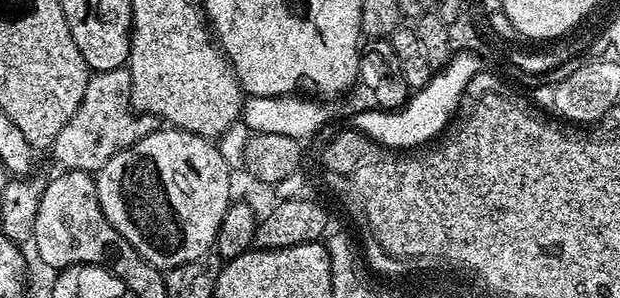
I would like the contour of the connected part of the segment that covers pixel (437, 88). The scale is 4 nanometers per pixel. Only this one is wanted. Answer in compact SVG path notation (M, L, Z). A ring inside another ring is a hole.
M470 52L456 53L443 69L432 75L429 85L416 91L408 99L407 105L395 111L378 108L365 110L354 116L353 122L351 122L352 129L389 150L397 150L393 148L411 150L426 145L427 140L437 135L446 126L461 98L464 99L469 80L477 72L482 71L482 68L482 57Z

